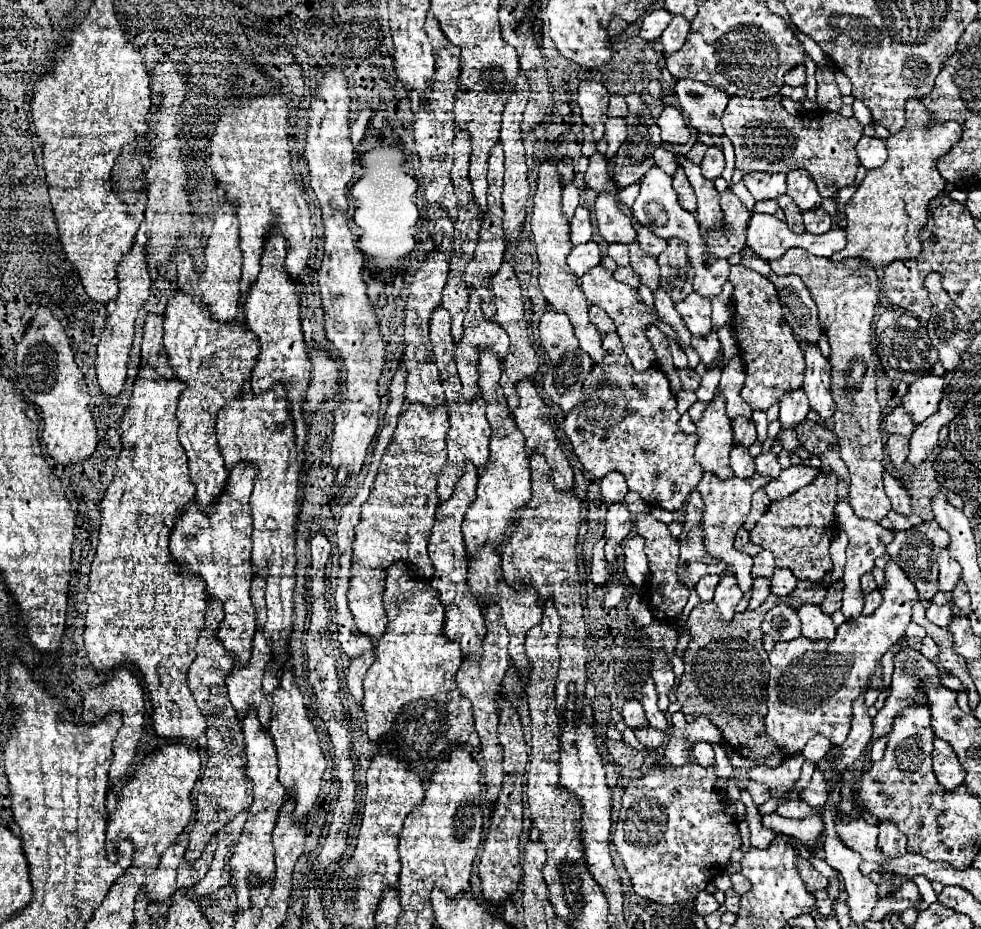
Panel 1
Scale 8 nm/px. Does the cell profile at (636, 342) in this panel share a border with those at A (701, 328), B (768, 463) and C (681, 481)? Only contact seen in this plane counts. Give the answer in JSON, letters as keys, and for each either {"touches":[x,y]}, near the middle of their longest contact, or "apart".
{"A":"apart","B":"apart","C":{"touches":[628,356]}}

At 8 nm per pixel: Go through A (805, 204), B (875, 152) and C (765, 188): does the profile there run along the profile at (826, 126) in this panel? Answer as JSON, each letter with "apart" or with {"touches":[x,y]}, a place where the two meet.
{"A":{"touches":[811,179]},"B":{"touches":[855,150]},"C":{"touches":[765,172]}}

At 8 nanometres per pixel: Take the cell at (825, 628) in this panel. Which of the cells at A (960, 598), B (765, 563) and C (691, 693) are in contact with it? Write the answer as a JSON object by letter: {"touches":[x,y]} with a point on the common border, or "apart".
{"A":"apart","B":"apart","C":{"touches":[807,603]}}

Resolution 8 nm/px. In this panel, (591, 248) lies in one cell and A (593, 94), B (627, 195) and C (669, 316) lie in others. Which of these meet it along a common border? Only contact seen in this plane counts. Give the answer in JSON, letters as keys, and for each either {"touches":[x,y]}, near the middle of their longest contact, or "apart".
{"A":"apart","B":"apart","C":"apart"}

